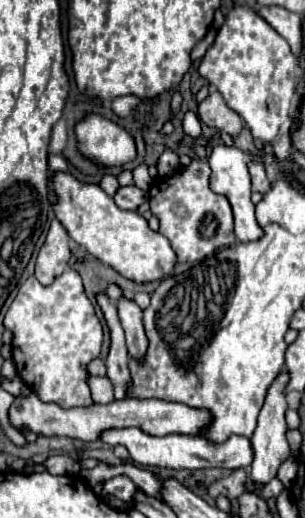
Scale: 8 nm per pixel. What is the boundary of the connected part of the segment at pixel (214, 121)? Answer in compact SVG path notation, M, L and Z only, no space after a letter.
M212 90L208 94L208 98L198 104L198 116L206 126L218 128L230 136L238 136L242 130L240 116L226 106L226 102L218 94L218 90Z

